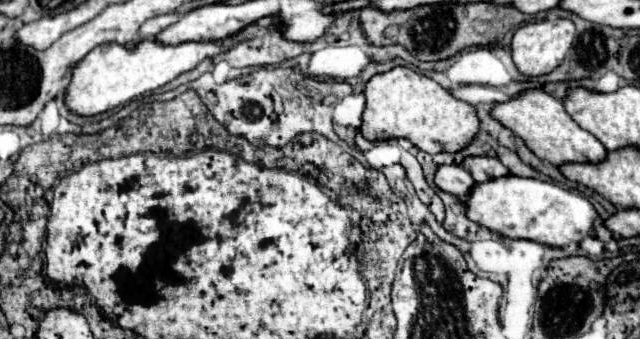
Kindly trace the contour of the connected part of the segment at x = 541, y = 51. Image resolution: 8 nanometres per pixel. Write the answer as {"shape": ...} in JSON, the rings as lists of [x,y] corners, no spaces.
{"shape":[[[569,18],[523,24],[521,28],[515,30],[515,36],[513,36],[513,42],[511,42],[513,62],[517,64],[519,72],[525,74],[525,76],[549,74],[553,68],[557,68],[561,64],[561,60],[569,52],[573,38],[575,38],[575,24]]]}

